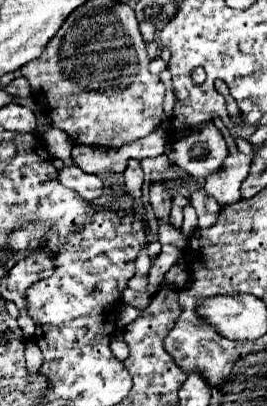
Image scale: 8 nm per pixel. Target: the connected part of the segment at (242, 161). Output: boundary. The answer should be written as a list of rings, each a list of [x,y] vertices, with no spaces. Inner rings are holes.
[[[241,153],[225,159],[223,173],[213,175],[211,179],[205,181],[205,187],[203,187],[205,193],[213,197],[221,207],[239,201],[241,199],[239,187],[241,187],[241,181],[247,177],[249,165],[251,165],[251,157]]]

